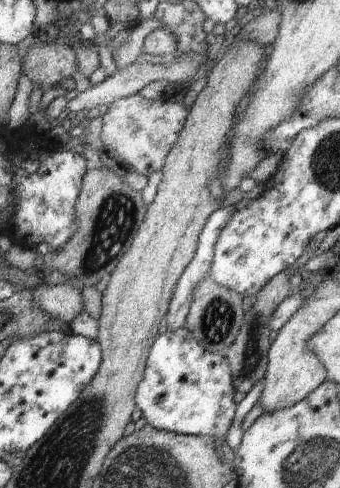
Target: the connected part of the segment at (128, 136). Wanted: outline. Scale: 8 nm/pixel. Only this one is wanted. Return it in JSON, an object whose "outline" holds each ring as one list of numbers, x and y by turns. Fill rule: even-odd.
{"outline":[[139,93,117,99,109,104,106,114,102,116,100,139,106,149,118,154,129,172,135,171,149,176,157,170,163,170,169,150,179,140,188,112,183,100,147,100]]}

